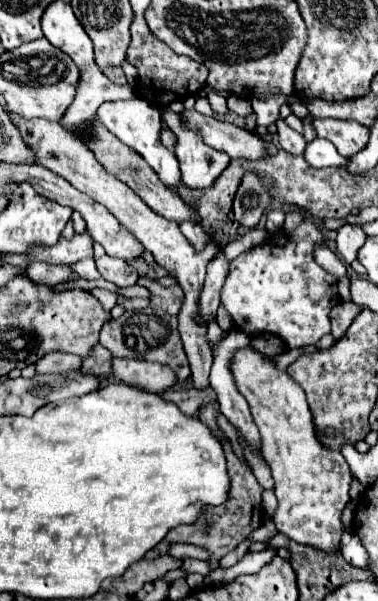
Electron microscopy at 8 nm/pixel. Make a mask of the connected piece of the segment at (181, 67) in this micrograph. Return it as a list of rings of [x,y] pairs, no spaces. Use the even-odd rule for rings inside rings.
[[[135,18],[131,24],[131,46],[127,50],[127,62],[133,64],[139,72],[139,80],[135,86],[135,92],[151,102],[157,110],[165,110],[165,106],[173,100],[183,100],[195,92],[199,92],[205,86],[207,80],[207,68],[201,66],[197,60],[179,56],[171,48],[167,48],[161,40],[149,32],[143,18]]]

